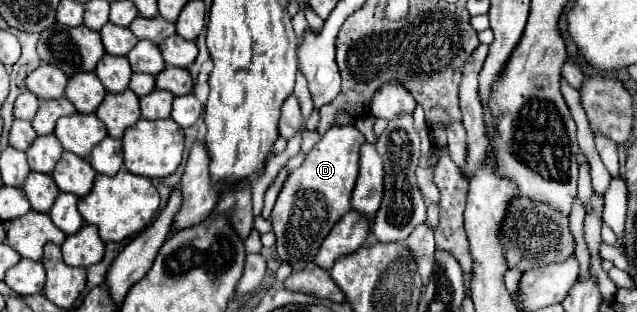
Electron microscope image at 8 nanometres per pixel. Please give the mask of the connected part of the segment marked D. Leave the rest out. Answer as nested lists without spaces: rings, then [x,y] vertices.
[[[333,126],[307,154],[303,166],[293,170],[279,192],[271,212],[273,232],[277,236],[277,252],[293,270],[311,266],[321,240],[329,234],[335,222],[351,210],[351,192],[359,174],[359,148],[365,136],[355,126]]]

